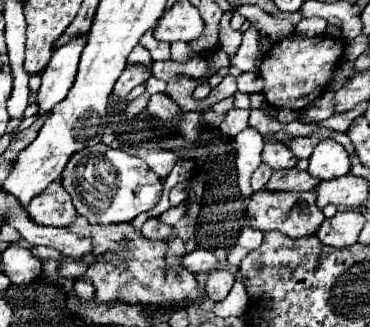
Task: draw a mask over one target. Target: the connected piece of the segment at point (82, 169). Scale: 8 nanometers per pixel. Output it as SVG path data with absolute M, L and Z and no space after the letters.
M99 145L97 149L91 151L91 167L89 163L67 165L61 173L61 185L71 195L77 213L87 217L89 223L109 225L131 221L139 213L153 209L161 197L163 183L147 163L109 145Z

